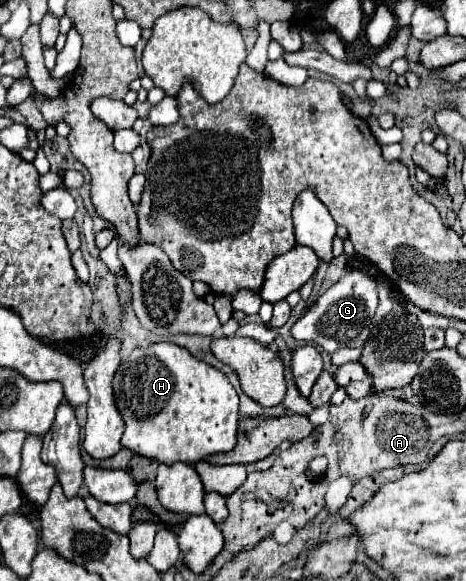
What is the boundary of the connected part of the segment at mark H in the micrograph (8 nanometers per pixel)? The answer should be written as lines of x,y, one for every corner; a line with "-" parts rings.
171,342
151,344
145,350
135,348
131,356
121,362
113,376
113,396
117,410
125,420
125,434
121,446
131,452
153,458
161,464
197,464
205,456
217,452
229,452
237,444
237,422
239,422
239,396
229,384
227,376
213,366
189,356
185,348

